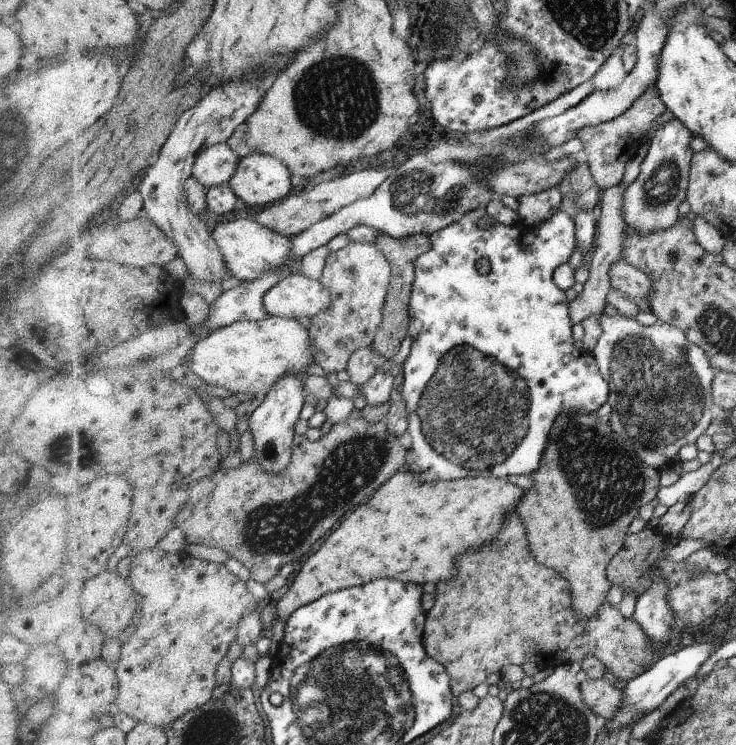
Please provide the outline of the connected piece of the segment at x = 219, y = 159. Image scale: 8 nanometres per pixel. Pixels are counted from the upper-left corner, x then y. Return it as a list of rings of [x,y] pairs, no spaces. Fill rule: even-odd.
[[[215,144],[201,153],[193,176],[209,189],[222,186],[231,182],[240,163],[240,156],[230,148],[230,144]]]

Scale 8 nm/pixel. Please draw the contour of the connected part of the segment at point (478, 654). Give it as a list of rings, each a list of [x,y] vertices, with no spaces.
[[[515,511],[506,516],[497,538],[474,550],[474,554],[466,554],[462,560],[458,560],[458,576],[440,580],[436,590],[434,607],[425,614],[423,640],[426,653],[446,664],[450,680],[453,681],[455,698],[465,694],[466,690],[473,691],[480,682],[487,682],[488,672],[500,670],[496,666],[536,661],[540,669],[555,669],[567,663],[580,662],[586,656],[596,656],[608,671],[608,678],[620,678],[626,682],[641,676],[662,658],[661,654],[652,652],[653,644],[640,629],[640,624],[633,618],[626,618],[608,600],[602,604],[597,615],[580,618],[572,608],[570,582],[560,572],[540,564],[534,558],[525,524]]]

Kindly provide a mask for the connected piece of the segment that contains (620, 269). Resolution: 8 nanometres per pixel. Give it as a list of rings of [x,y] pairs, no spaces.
[[[623,258],[610,266],[608,276],[612,289],[623,292],[634,301],[646,299],[653,291],[653,282],[650,278]]]

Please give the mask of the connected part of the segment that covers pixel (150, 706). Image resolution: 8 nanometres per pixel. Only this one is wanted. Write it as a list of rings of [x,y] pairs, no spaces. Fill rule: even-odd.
[[[159,548],[143,550],[133,559],[132,568],[130,570],[129,579],[133,581],[136,592],[142,597],[142,610],[138,619],[138,629],[134,633],[130,641],[123,646],[121,657],[119,658],[118,675],[121,681],[120,696],[118,696],[117,705],[132,719],[138,720],[139,723],[149,723],[158,726],[169,726],[176,722],[178,718],[186,716],[192,710],[198,710],[204,704],[208,704],[214,698],[214,690],[218,687],[216,680],[216,672],[220,662],[228,656],[228,652],[232,650],[232,644],[238,642],[239,632],[242,620],[250,612],[254,612],[254,608],[262,610],[264,604],[254,597],[254,594],[248,590],[248,584],[239,578],[228,568],[226,563],[216,564],[207,562],[206,560],[198,560],[194,556],[186,554],[171,554]]]

